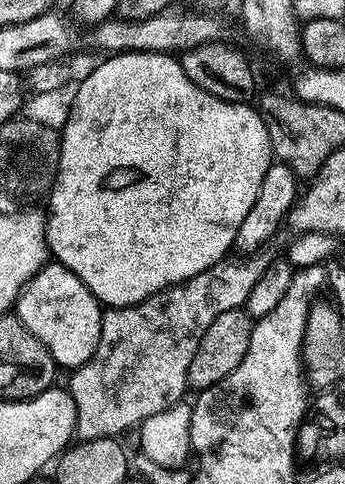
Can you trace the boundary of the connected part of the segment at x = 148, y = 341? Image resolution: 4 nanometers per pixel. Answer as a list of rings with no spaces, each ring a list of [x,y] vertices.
[[[268,250],[240,254],[237,260],[225,258],[212,268],[202,270],[202,274],[184,281],[183,284],[175,284],[172,288],[162,290],[142,302],[128,304],[124,308],[105,307],[98,346],[92,359],[75,369],[71,373],[72,381],[67,381],[66,384],[76,407],[75,435],[80,440],[107,436],[120,438],[127,428],[139,429],[146,418],[162,414],[167,408],[181,403],[185,399],[184,391],[189,391],[190,388],[190,362],[194,362],[194,354],[198,354],[198,344],[202,342],[202,336],[210,330],[210,324],[220,314],[247,305],[250,290],[254,290],[254,282],[258,282],[258,278],[266,274],[266,266],[270,266],[273,258],[273,253],[268,253]]]

